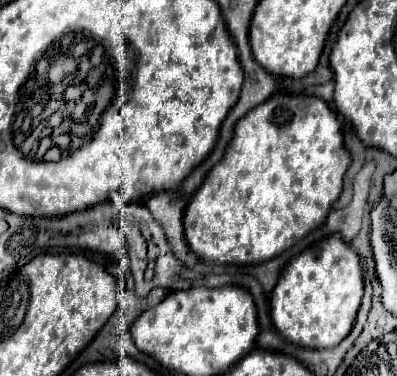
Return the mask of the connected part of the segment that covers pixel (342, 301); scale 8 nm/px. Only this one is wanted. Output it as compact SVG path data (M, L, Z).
M334 233L286 265L270 299L272 323L284 339L296 345L330 349L350 333L362 295L364 281L358 253L342 239L342 235Z

